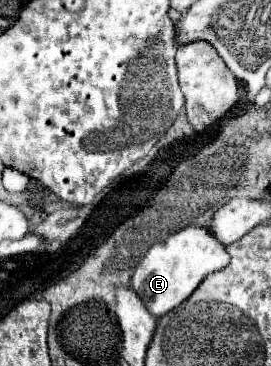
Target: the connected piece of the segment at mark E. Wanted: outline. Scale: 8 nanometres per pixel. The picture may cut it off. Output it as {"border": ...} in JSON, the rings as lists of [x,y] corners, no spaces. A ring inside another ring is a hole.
{"border":[[[186,227],[178,233],[172,233],[164,241],[154,243],[140,261],[140,265],[136,267],[130,279],[130,287],[144,301],[146,309],[154,317],[162,317],[174,307],[178,307],[198,289],[198,285],[206,279],[206,275],[220,271],[228,265],[230,255],[226,253],[224,245],[220,245],[208,233],[210,231],[206,231],[206,227]]]}

